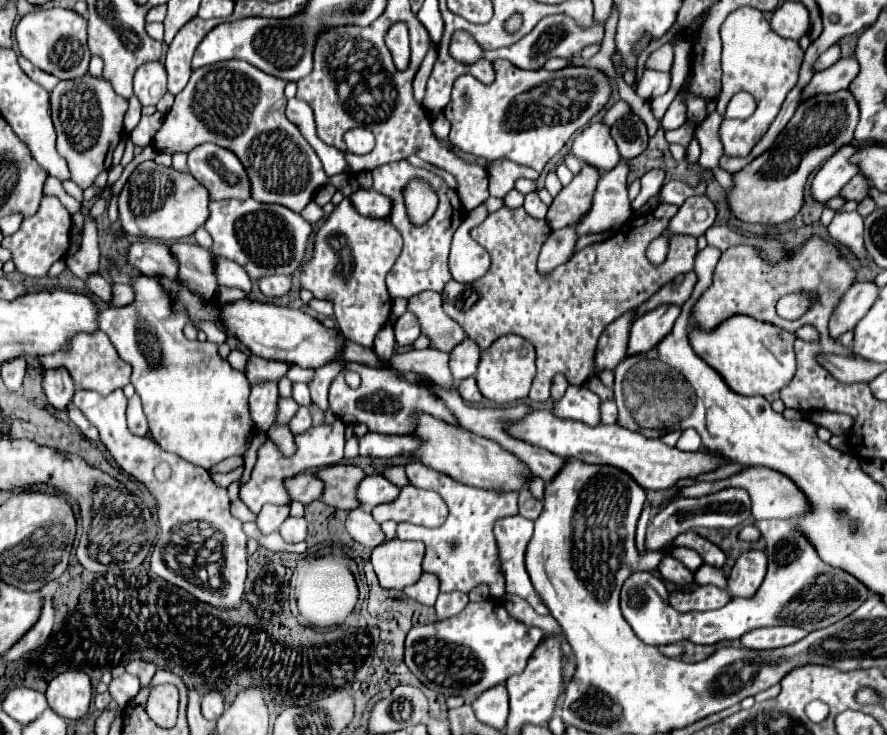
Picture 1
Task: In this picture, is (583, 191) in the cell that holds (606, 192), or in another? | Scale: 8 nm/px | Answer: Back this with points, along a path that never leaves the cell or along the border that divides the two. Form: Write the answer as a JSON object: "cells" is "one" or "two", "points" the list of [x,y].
{"cells":"two","points":[[574,226],[591,210],[595,189],[597,188],[597,183],[599,182],[599,177],[601,173]]}

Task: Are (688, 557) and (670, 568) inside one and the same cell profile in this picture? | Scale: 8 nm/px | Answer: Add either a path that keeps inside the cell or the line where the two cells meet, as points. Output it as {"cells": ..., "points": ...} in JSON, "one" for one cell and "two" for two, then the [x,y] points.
{"cells":"two","points":[[670,555],[681,561],[689,571],[693,572]]}

